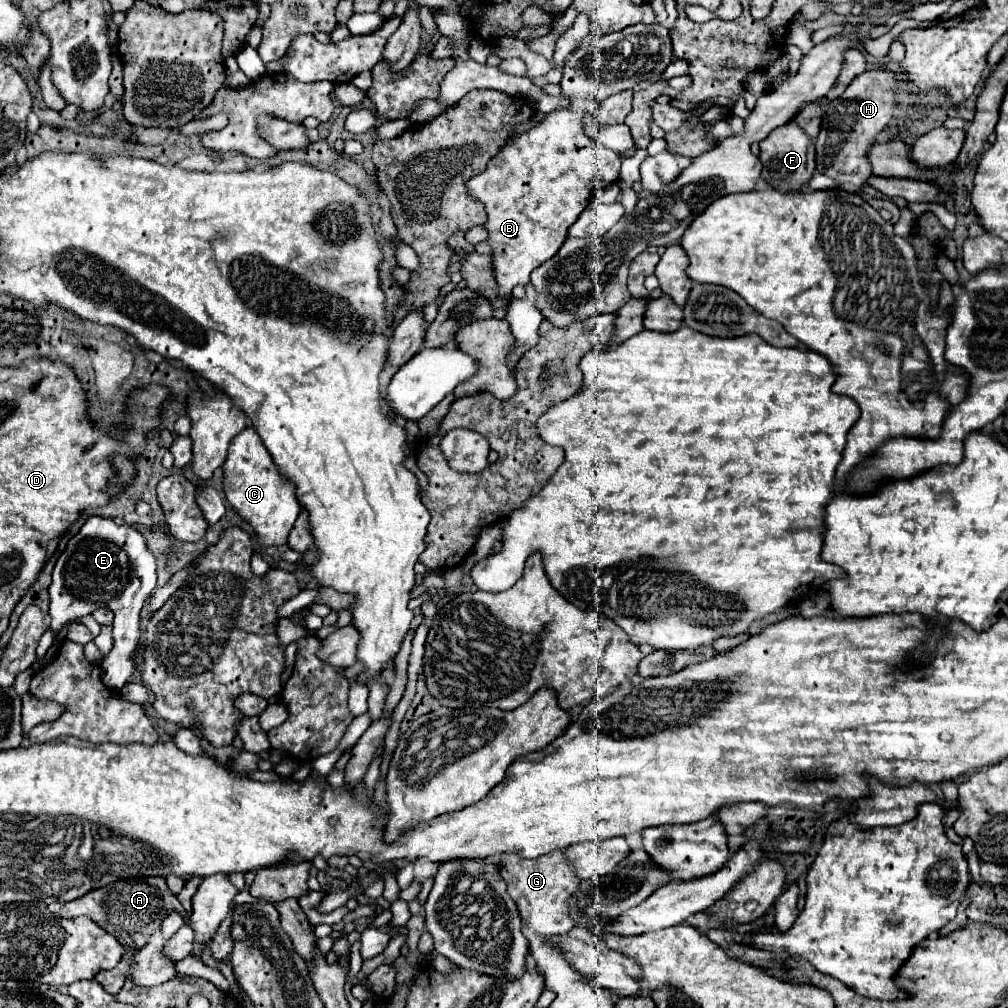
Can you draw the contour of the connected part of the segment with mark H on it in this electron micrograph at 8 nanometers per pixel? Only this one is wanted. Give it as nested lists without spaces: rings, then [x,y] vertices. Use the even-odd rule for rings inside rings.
[[[872,69],[864,71],[860,77],[856,77],[848,89],[828,105],[828,115],[822,119],[822,127],[816,139],[816,169],[822,175],[828,175],[842,185],[860,189],[866,181],[866,177],[872,175],[870,163],[868,163],[868,149],[872,143],[876,143],[878,135],[888,127],[888,121],[894,117],[894,111],[898,107],[896,99],[898,93],[894,91],[896,85],[902,81],[896,79],[896,73],[884,71],[884,69]]]

